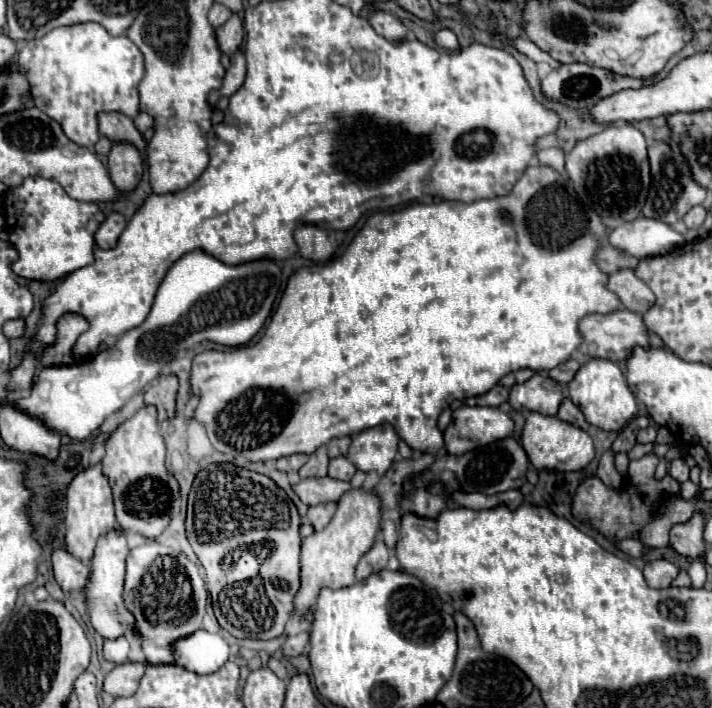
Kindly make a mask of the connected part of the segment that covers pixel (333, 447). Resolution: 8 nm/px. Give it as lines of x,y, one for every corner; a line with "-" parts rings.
343,436
343,438
333,438
327,448
329,448
329,458
337,458
337,456
343,456
347,454
347,448
351,444
351,438
349,436

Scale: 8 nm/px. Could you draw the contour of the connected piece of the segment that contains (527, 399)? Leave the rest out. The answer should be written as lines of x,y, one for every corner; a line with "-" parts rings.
533,374
527,382
515,384
511,388
509,404
517,412
541,412
547,416
555,416
563,398
565,394
561,384
547,376

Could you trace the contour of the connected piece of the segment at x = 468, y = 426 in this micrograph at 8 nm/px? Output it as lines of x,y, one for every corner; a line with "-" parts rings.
461,406
453,412
451,424
445,428
445,448
449,454
465,454
479,446
503,440
513,434
513,420
499,408

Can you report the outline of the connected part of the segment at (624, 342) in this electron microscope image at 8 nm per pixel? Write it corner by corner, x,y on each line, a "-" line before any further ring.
615,310
611,314
587,314
581,322
579,322
579,332
581,332
581,346
579,352
589,356
589,358
601,358
601,360
611,360
611,362
625,362
631,348
635,344
639,346
649,346
647,340
647,328
641,320
639,314
631,312
631,310

